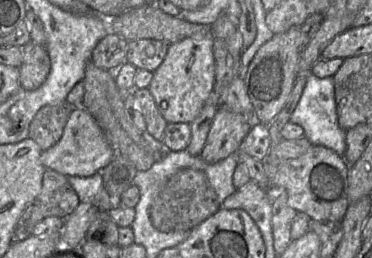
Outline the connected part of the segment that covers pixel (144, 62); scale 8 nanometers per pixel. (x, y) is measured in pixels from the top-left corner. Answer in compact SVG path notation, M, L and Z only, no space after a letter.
M153 39L128 41L125 61L137 69L154 72L163 62L169 44Z

